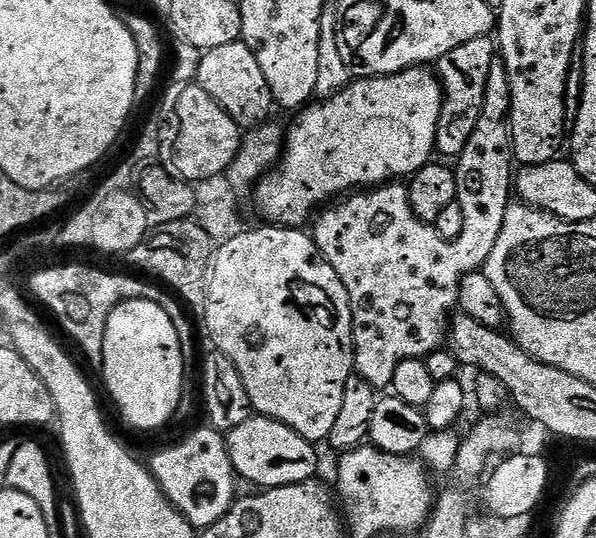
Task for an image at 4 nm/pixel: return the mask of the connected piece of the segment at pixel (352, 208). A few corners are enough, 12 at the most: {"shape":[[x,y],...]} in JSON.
{"shape":[[489,69],[453,167],[463,239],[399,181],[314,216],[355,371],[390,388],[444,346],[513,202],[511,82]]}

